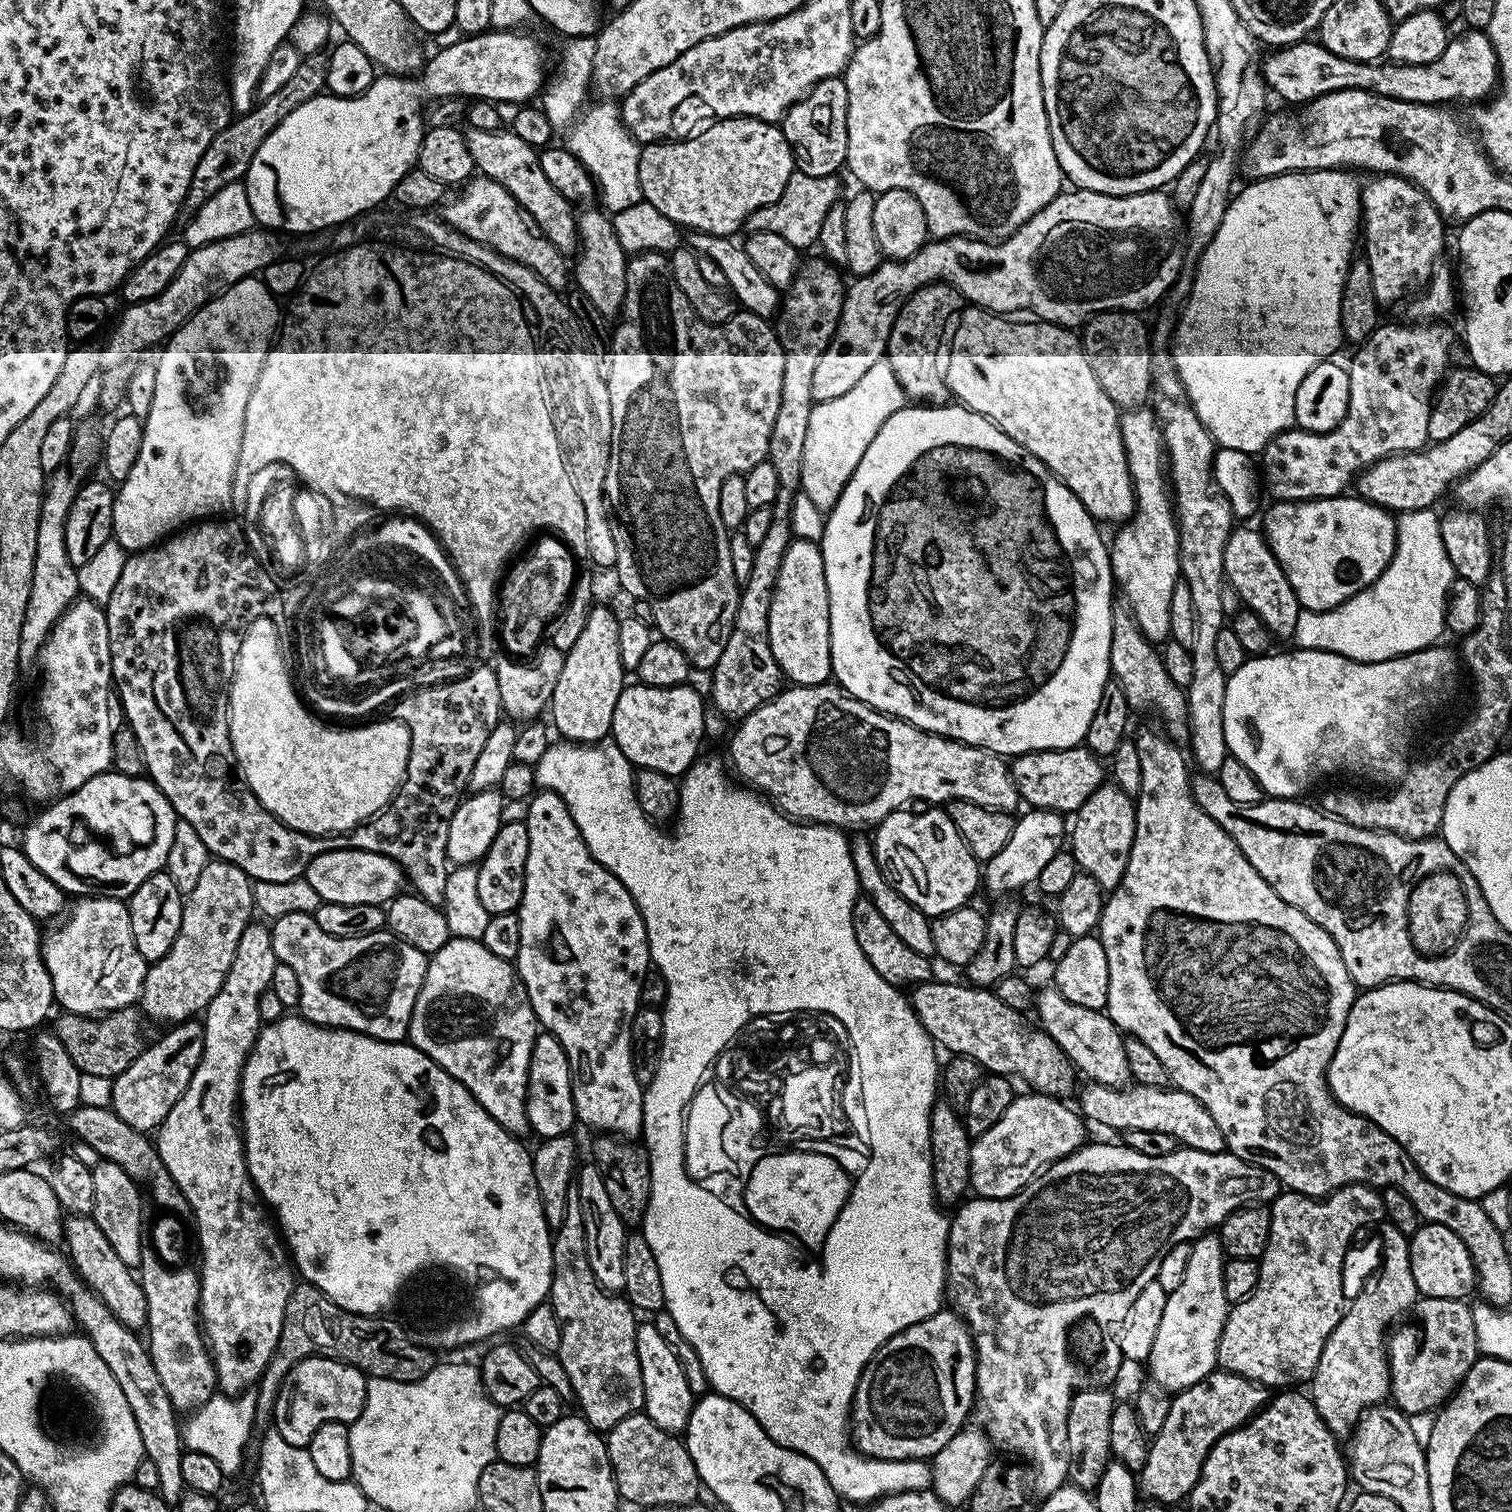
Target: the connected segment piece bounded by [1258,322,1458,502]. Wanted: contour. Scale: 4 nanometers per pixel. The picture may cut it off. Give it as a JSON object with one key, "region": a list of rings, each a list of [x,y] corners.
{"region":[[[1416,322],[1412,328],[1403,328],[1400,324],[1381,323],[1380,327],[1366,338],[1366,342],[1355,349],[1352,364],[1347,365],[1350,378],[1350,406],[1346,418],[1329,432],[1306,432],[1289,430],[1280,432],[1264,447],[1258,456],[1258,471],[1262,477],[1262,488],[1276,502],[1286,500],[1327,500],[1329,496],[1338,496],[1344,488],[1353,483],[1356,477],[1387,456],[1398,452],[1419,452],[1429,443],[1428,419],[1432,413],[1434,397],[1442,381],[1450,371],[1452,343],[1458,336],[1448,329],[1444,322]]]}

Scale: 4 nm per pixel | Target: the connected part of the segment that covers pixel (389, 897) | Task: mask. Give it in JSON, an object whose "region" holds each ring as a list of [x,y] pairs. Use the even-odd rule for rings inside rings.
{"region":[[[357,848],[330,850],[326,854],[318,854],[306,866],[303,879],[314,886],[323,902],[342,902],[343,904],[378,904],[387,905],[401,895],[400,883],[405,883],[406,877],[402,869],[390,858],[382,854],[374,854]]]}

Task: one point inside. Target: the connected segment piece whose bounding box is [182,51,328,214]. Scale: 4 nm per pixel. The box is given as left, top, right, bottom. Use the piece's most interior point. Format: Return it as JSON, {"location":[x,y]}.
{"location":[227,160]}

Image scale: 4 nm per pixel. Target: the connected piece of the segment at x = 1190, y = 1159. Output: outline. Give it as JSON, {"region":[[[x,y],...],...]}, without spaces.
{"region":[[[1123,1143],[1091,1144],[1083,1146],[1070,1153],[1066,1158],[1056,1160],[1034,1177],[1020,1192],[1007,1196],[1001,1200],[985,1200],[983,1198],[968,1198],[955,1209],[956,1217],[951,1217],[948,1226],[948,1274],[946,1277],[946,1300],[951,1311],[957,1312],[968,1324],[968,1331],[972,1333],[972,1345],[976,1348],[976,1398],[974,1401],[974,1416],[977,1416],[984,1433],[997,1449],[1004,1452],[1013,1452],[1013,1457],[1032,1460],[1034,1469],[1034,1492],[1037,1497],[1043,1498],[1054,1494],[1054,1490],[1065,1487],[1069,1479],[1068,1474],[1068,1447],[1066,1446],[1066,1422],[1072,1397],[1081,1387],[1080,1380],[1088,1376],[1084,1368],[1080,1368],[1080,1360],[1072,1356],[1072,1336],[1080,1332],[1080,1340],[1084,1345],[1080,1352],[1084,1356],[1096,1356],[1101,1352],[1100,1361],[1097,1362],[1097,1381],[1108,1382],[1112,1380],[1119,1370],[1122,1360],[1117,1355],[1118,1348],[1115,1343],[1098,1345],[1117,1335],[1124,1326],[1126,1314],[1130,1314],[1130,1306],[1138,1294],[1142,1294],[1142,1286],[1156,1279],[1158,1266],[1162,1266],[1162,1258],[1169,1248],[1186,1244],[1203,1236],[1209,1230],[1215,1229],[1234,1210],[1244,1208],[1248,1204],[1271,1205],[1272,1201],[1280,1195],[1282,1185],[1270,1170],[1254,1166],[1242,1158],[1238,1158],[1230,1151],[1203,1152],[1193,1148],[1177,1147],[1175,1152],[1166,1154],[1162,1158],[1150,1158],[1150,1154],[1138,1154],[1138,1150],[1130,1150]]]}

